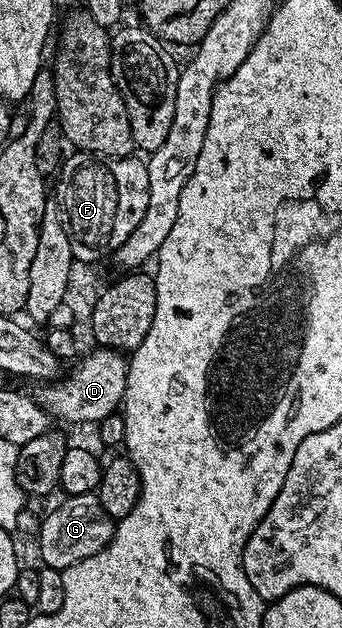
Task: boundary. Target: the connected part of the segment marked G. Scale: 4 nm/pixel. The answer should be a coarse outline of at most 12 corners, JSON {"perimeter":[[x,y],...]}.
{"perimeter":[[93,493],[41,521],[42,560],[60,572],[113,540]]}

